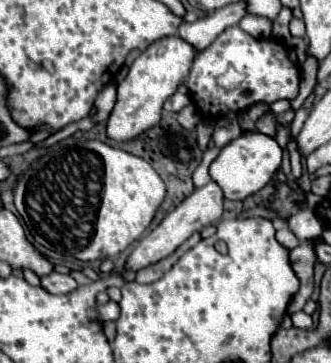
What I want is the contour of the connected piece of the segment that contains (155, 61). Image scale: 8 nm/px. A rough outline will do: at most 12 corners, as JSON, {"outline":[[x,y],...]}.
{"outline":[[154,41],[118,85],[108,137],[130,141],[160,121],[196,49]]}

